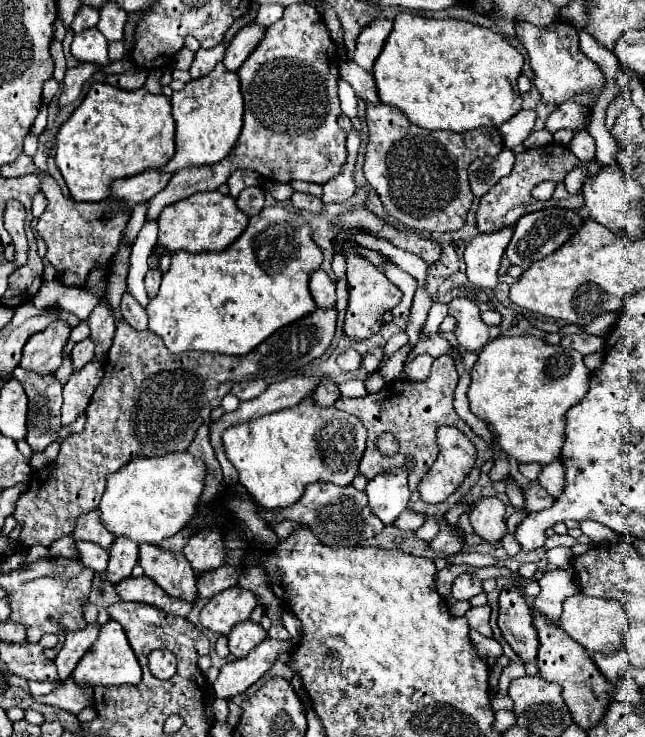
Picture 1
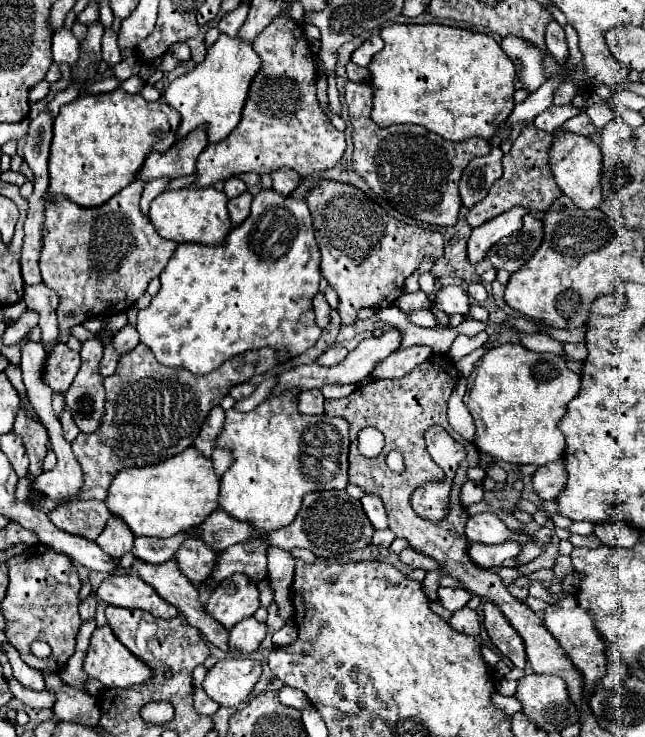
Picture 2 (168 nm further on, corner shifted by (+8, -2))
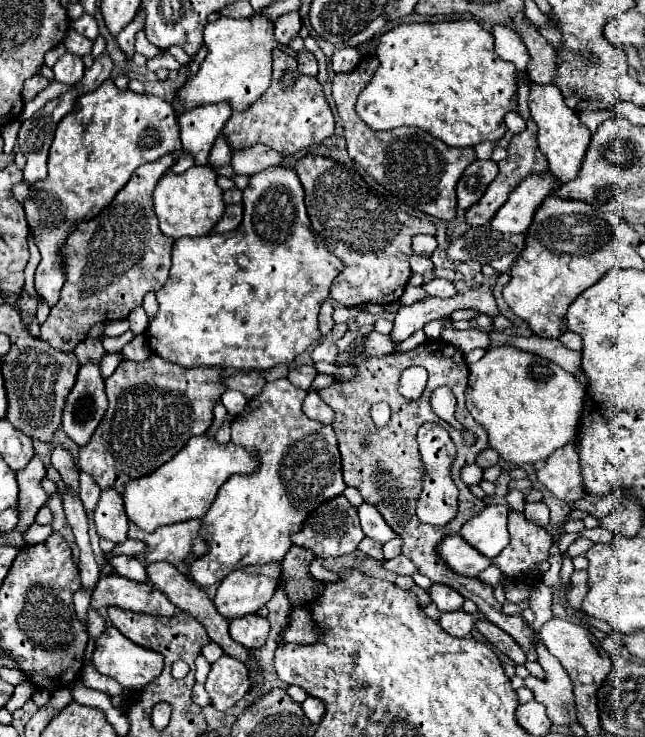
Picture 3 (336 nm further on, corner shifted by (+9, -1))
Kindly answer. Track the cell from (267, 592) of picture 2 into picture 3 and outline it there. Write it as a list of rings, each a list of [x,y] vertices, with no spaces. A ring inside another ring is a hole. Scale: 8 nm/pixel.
[[[292,546],[288,550],[288,554],[284,556],[284,560],[280,562],[280,566],[282,566],[280,588],[286,592],[292,606],[308,604],[320,592],[318,582],[308,572],[308,564],[314,558],[316,556],[310,550]]]

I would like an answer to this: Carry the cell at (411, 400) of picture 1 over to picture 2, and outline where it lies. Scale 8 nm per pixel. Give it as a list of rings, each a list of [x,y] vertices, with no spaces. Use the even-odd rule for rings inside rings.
[[[433,353],[425,363],[421,363],[419,367],[415,367],[411,373],[407,373],[401,379],[373,379],[371,383],[357,387],[345,399],[327,399],[325,415],[343,417],[349,423],[349,435],[351,435],[349,483],[363,487],[365,493],[377,495],[387,509],[389,529],[395,533],[395,537],[407,539],[411,549],[415,549],[427,557],[433,557],[439,563],[441,575],[455,577],[459,581],[461,589],[465,589],[485,601],[493,601],[499,607],[499,611],[505,615],[509,625],[523,639],[527,659],[529,659],[531,667],[535,669],[535,673],[563,677],[567,681],[567,689],[569,689],[573,703],[579,705],[579,699],[583,697],[583,691],[581,691],[583,679],[579,679],[579,673],[575,671],[575,667],[571,667],[571,663],[567,663],[567,659],[563,659],[563,653],[559,651],[559,647],[555,647],[555,639],[551,639],[551,635],[547,635],[547,629],[543,627],[541,619],[525,603],[519,603],[507,591],[507,587],[501,583],[501,577],[497,573],[477,569],[471,563],[471,559],[467,559],[467,537],[463,531],[465,531],[465,521],[469,519],[469,515],[467,515],[467,507],[459,499],[459,491],[461,491],[461,485],[467,481],[465,471],[469,467],[477,465],[479,451],[471,441],[459,437],[447,421],[447,401],[449,401],[449,395],[451,395],[457,379],[459,379],[459,371],[457,371],[453,359],[447,353],[445,355]],[[363,425],[377,427],[385,435],[385,447],[383,447],[381,455],[375,459],[361,457],[361,453],[357,451],[357,433],[359,433],[359,429],[363,429]],[[429,425],[443,425],[461,445],[465,445],[465,451],[467,451],[467,457],[459,463],[457,475],[453,479],[449,515],[441,523],[423,521],[419,515],[415,515],[415,511],[411,509],[411,503],[409,503],[409,499],[417,487],[421,487],[429,481],[440,481],[444,478],[444,472],[433,462],[425,449],[423,433],[427,431]],[[395,449],[403,455],[403,461],[405,461],[405,471],[401,471],[401,473],[393,473],[385,463],[387,453],[395,451]]]

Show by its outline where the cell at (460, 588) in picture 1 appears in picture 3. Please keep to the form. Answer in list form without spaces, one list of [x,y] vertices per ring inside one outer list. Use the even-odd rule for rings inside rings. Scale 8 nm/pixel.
[[[432,584],[428,592],[440,612],[454,612],[454,610],[460,610],[464,604],[464,598],[446,584]]]

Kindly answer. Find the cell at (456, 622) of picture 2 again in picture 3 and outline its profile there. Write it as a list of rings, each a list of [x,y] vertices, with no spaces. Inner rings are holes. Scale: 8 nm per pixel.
[[[458,610],[458,612],[442,612],[438,624],[440,624],[448,634],[452,634],[452,636],[468,638],[474,622],[480,620],[480,618],[484,618],[484,616],[482,616],[482,614],[474,616],[474,614],[468,614],[468,612],[464,612],[464,610]]]

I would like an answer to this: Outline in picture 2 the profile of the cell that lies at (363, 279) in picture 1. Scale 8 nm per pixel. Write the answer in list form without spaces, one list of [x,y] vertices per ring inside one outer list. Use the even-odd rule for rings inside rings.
[[[323,179],[307,191],[309,211],[321,251],[321,273],[339,297],[343,325],[357,321],[361,307],[383,309],[403,293],[405,279],[421,265],[425,255],[443,255],[443,235],[395,219],[361,189]]]

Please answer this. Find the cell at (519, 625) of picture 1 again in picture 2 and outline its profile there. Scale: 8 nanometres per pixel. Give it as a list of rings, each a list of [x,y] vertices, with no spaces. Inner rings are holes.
[[[485,603],[483,615],[485,615],[483,625],[487,629],[487,635],[489,635],[491,643],[505,657],[509,657],[515,667],[523,669],[525,663],[527,663],[527,657],[525,657],[525,651],[523,651],[523,641],[519,639],[517,631],[509,627],[509,623],[503,619],[503,613],[499,609],[495,609],[493,603]]]

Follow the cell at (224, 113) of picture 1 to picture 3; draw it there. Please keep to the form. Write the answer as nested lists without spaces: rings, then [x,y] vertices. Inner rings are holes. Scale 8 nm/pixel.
[[[260,14],[252,16],[250,20],[220,18],[216,22],[210,22],[204,28],[204,44],[208,48],[208,54],[200,64],[200,70],[194,76],[190,76],[176,92],[176,98],[182,104],[182,112],[218,102],[228,102],[232,112],[244,112],[270,86],[272,74],[270,52],[274,48],[280,48],[290,56],[297,57],[294,50],[276,42],[274,26]]]

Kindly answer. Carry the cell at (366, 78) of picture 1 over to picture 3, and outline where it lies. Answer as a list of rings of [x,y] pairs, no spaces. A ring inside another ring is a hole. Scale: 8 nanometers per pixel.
[[[340,48],[332,56],[332,68],[334,72],[350,72],[354,66],[358,66],[360,54],[356,48]]]

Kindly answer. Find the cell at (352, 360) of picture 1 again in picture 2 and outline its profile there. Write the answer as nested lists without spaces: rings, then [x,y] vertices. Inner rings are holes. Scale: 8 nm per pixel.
[[[337,345],[337,347],[331,347],[331,349],[327,349],[325,353],[321,353],[321,355],[315,359],[315,363],[325,365],[325,367],[333,367],[333,365],[341,363],[341,361],[347,357],[347,353],[349,353],[349,351],[347,351],[345,347]]]

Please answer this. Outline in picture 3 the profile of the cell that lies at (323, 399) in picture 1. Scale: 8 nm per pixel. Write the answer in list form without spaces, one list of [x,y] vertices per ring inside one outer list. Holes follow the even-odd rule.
[[[308,392],[306,400],[304,400],[304,414],[312,420],[318,420],[318,422],[332,422],[334,418],[334,412],[330,406],[326,406],[322,402],[322,398],[318,396],[318,392]]]

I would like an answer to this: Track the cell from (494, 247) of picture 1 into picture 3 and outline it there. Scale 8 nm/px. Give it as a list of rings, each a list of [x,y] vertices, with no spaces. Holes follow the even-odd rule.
[[[550,172],[544,176],[528,176],[522,184],[510,194],[506,204],[490,220],[490,230],[502,234],[522,234],[528,230],[536,208],[552,192],[556,180]]]

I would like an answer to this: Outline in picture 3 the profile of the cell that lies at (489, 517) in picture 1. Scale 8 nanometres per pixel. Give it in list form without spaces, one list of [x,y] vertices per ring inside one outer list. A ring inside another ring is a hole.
[[[500,504],[486,506],[480,514],[470,518],[462,526],[460,536],[484,556],[496,558],[510,542],[506,520],[508,520],[506,506]]]

